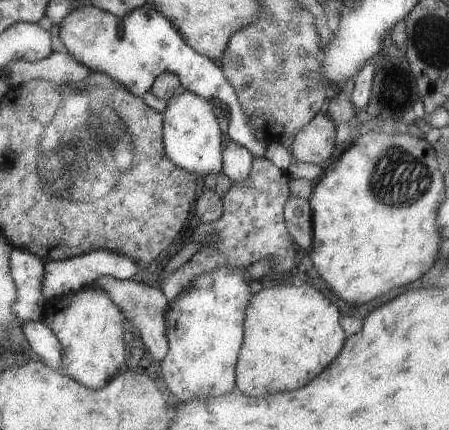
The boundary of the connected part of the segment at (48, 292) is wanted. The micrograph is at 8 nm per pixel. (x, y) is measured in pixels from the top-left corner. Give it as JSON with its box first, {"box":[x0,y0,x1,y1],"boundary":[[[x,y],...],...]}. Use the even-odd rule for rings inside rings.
{"box":[42,249,142,301],"boundary":[[[103,249],[77,255],[70,259],[48,261],[46,263],[42,293],[46,300],[49,301],[57,298],[57,296],[63,296],[63,294],[73,294],[84,286],[96,284],[96,279],[100,276],[105,276],[105,274],[118,279],[135,279],[135,275],[141,269],[142,266],[133,257]]]}

